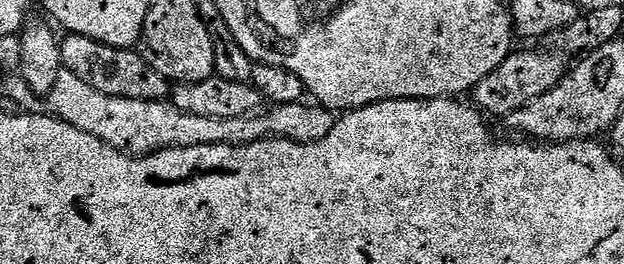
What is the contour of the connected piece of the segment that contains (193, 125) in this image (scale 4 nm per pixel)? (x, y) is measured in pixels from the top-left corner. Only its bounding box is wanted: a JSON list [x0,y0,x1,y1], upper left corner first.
[52,71,337,157]

